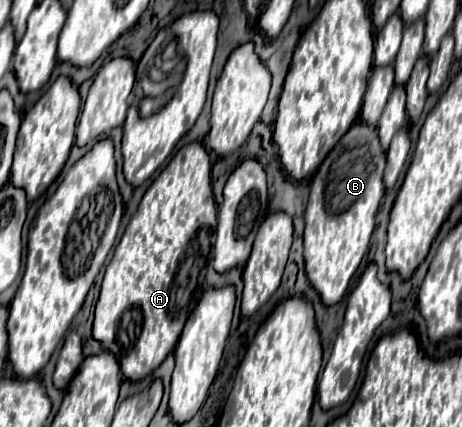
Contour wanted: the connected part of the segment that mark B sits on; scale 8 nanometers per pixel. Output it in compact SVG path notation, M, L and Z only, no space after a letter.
M355 122L343 134L341 142L327 154L311 180L309 202L305 208L303 258L307 278L325 306L333 306L345 296L349 280L369 248L375 214L385 192L383 168L385 152L379 144L377 130L365 122Z

